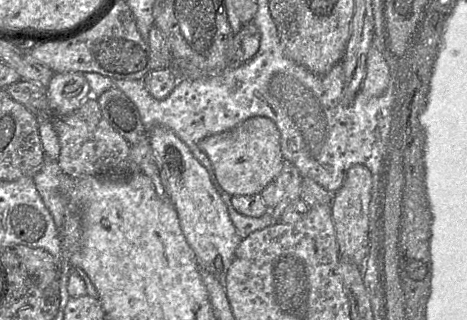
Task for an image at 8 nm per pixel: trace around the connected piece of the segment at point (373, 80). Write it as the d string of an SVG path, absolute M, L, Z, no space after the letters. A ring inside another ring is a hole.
M371 45L366 59L366 76L359 93L364 96L380 95L388 84L389 66L380 51Z

